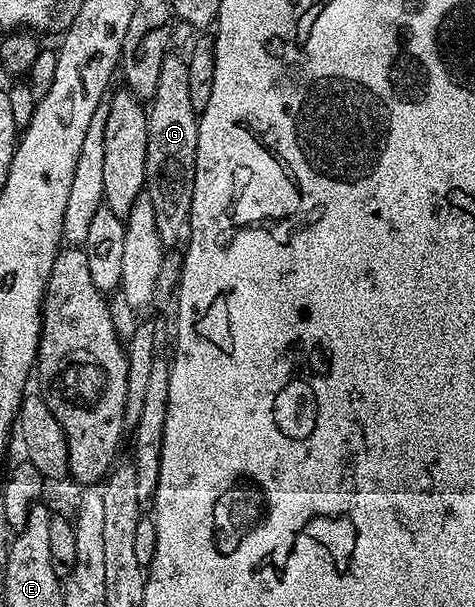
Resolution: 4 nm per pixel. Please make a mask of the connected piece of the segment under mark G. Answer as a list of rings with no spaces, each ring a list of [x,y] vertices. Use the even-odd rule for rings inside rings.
[[[166,54],[159,81],[149,101],[147,117],[145,193],[153,204],[158,235],[164,246],[175,244],[189,227],[195,184],[199,113],[190,104],[189,71],[180,55]]]

